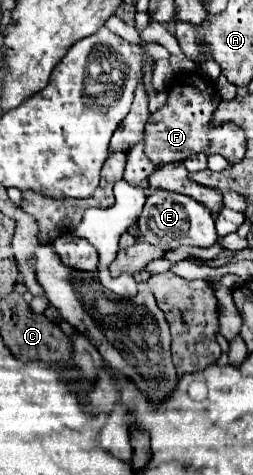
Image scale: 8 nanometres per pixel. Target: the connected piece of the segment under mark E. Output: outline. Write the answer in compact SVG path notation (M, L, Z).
M152 190L144 210L138 218L138 228L146 242L162 246L166 250L176 250L178 246L212 246L218 240L214 220L208 208L194 198L170 190Z

